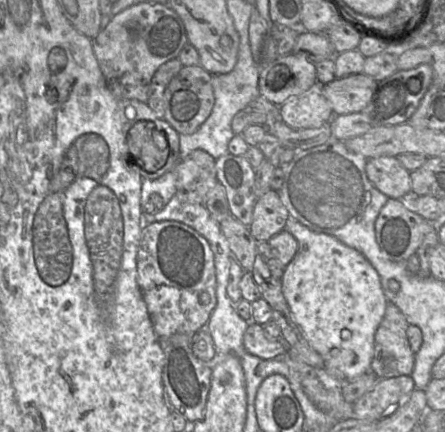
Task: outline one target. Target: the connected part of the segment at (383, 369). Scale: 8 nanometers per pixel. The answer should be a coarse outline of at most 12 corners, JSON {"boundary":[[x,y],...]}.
{"boundary":[[388,302],[374,336],[370,371],[411,376],[415,353],[402,311]]}

